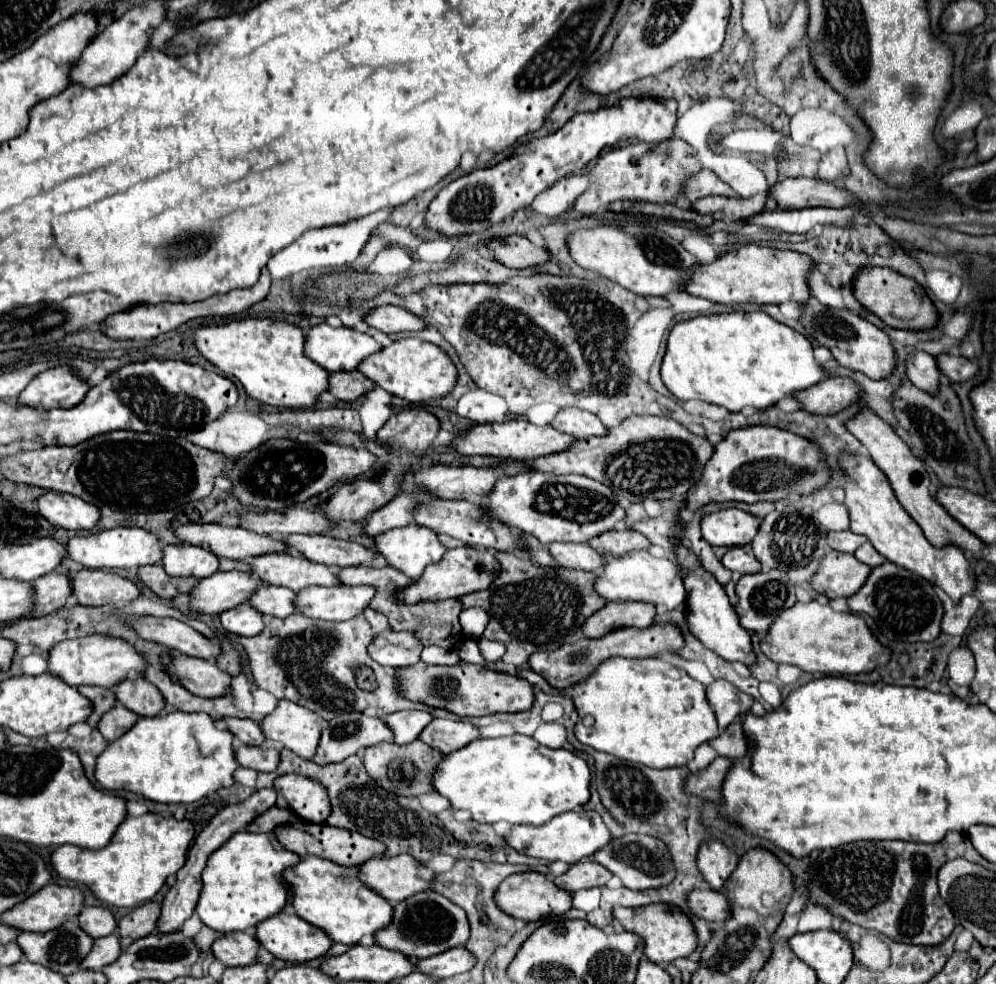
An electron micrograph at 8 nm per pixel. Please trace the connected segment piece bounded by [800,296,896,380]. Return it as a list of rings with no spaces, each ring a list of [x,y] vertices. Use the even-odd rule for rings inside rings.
[[[812,296],[812,298],[808,298],[808,302],[802,304],[800,322],[802,322],[804,330],[818,340],[820,346],[826,346],[832,352],[832,356],[850,370],[862,372],[872,380],[882,380],[882,378],[888,378],[896,366],[894,350],[892,350],[892,344],[890,344],[890,338],[886,336],[886,332],[882,332],[880,328],[876,328],[874,324],[870,324],[868,320],[856,316],[854,312],[850,312],[846,308],[822,306]]]

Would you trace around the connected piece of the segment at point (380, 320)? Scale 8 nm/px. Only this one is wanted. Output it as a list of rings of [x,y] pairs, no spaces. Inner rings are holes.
[[[378,306],[372,308],[366,316],[364,322],[370,328],[376,328],[384,334],[396,334],[396,332],[408,332],[408,330],[422,330],[426,328],[424,322],[420,322],[412,312],[404,310],[402,306]]]

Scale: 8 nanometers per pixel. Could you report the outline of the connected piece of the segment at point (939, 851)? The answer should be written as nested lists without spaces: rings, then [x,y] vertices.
[[[948,832],[938,844],[902,840],[852,842],[836,850],[814,854],[814,862],[808,864],[804,878],[808,882],[810,898],[828,912],[862,928],[878,930],[892,940],[930,946],[944,942],[956,926],[956,918],[940,898],[936,884],[940,866],[956,856],[968,860],[980,856],[972,850],[964,832]]]

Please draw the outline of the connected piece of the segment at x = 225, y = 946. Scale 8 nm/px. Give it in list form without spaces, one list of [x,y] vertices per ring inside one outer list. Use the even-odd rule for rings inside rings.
[[[230,932],[212,944],[212,954],[224,966],[246,966],[256,960],[260,944],[246,932]]]

